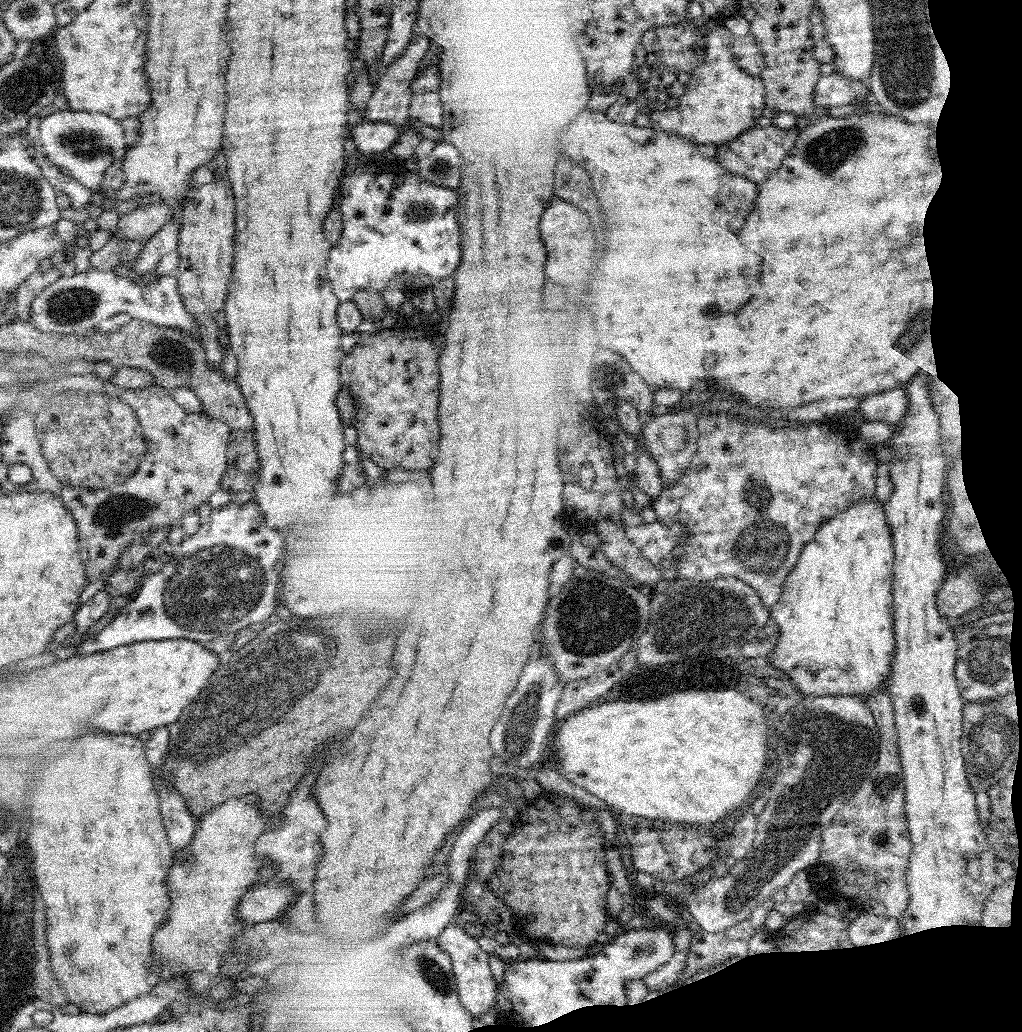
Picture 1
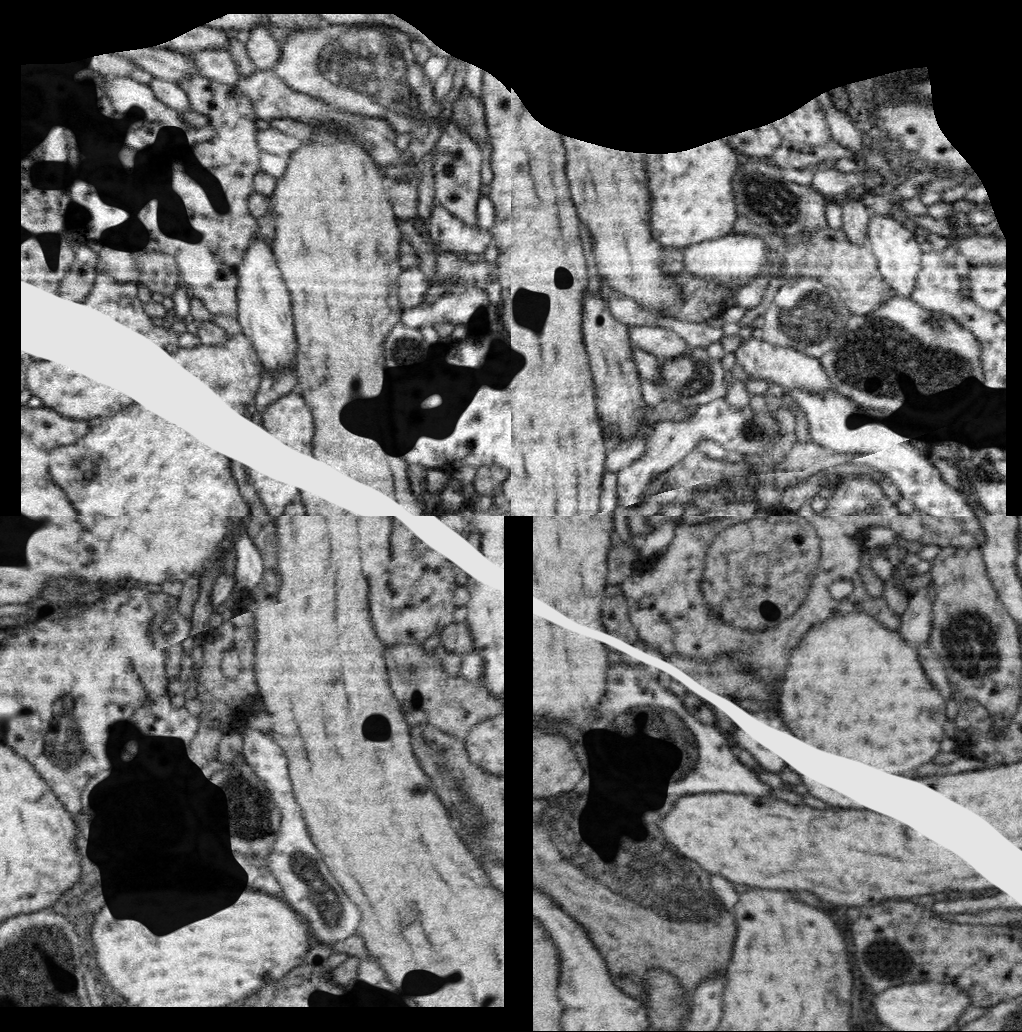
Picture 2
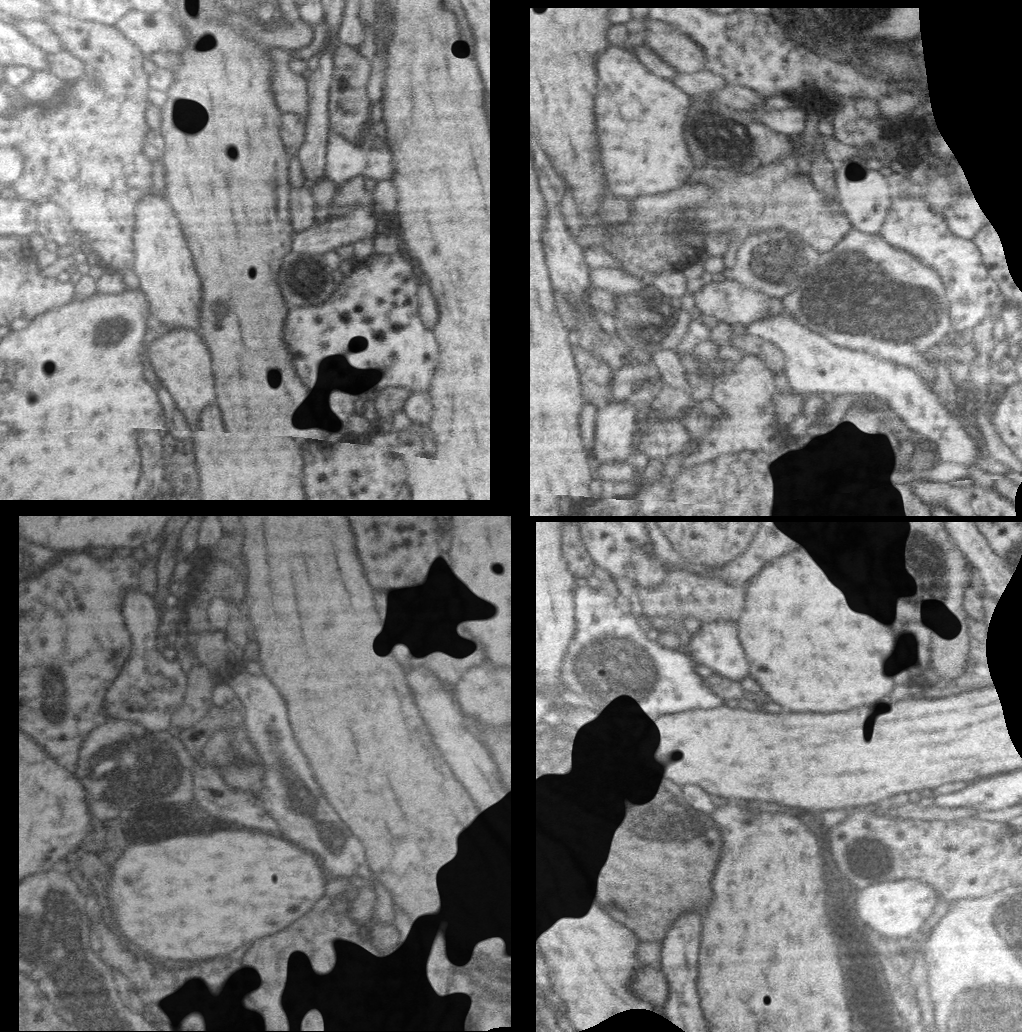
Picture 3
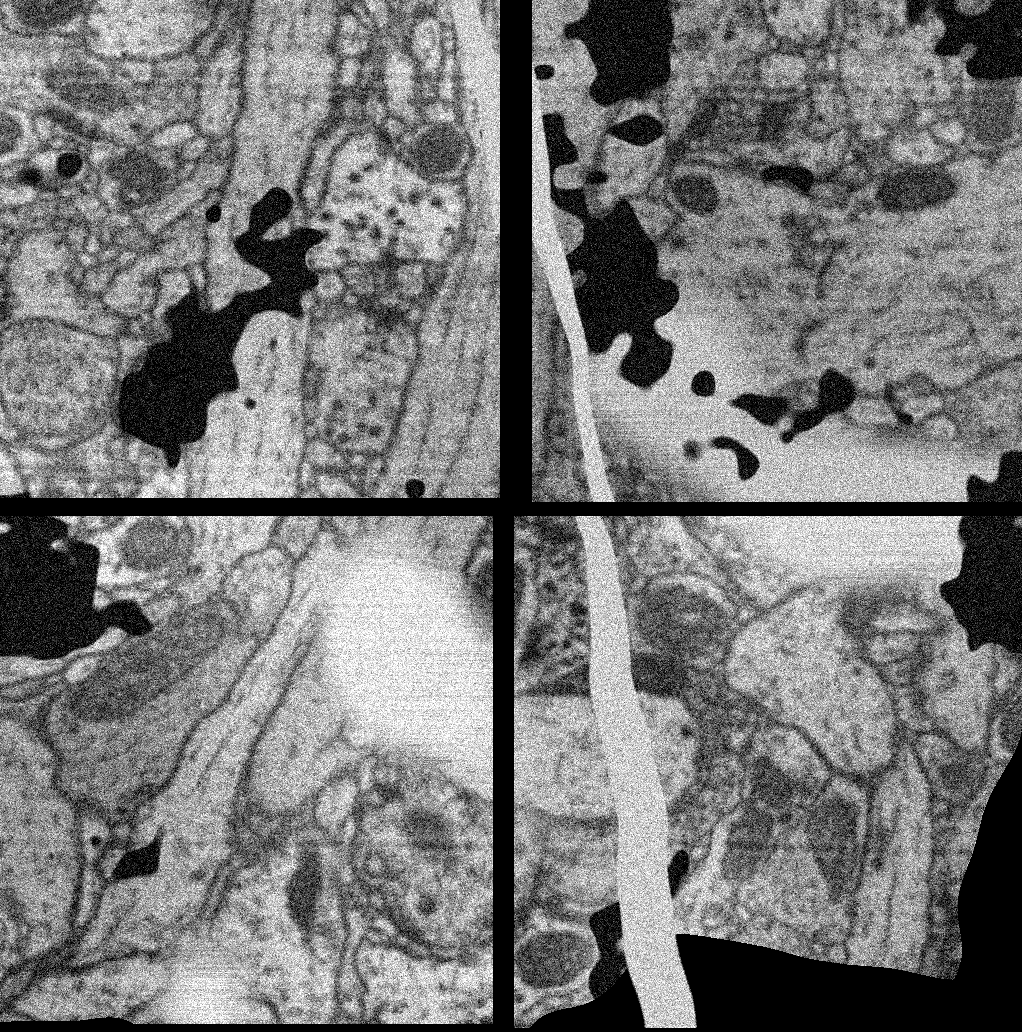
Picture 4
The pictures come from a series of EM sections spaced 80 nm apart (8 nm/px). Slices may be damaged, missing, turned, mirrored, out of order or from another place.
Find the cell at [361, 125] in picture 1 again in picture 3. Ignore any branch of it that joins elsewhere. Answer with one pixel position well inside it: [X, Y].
[337, 231]

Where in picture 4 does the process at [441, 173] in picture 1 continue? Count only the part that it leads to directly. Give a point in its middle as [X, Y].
[438, 151]

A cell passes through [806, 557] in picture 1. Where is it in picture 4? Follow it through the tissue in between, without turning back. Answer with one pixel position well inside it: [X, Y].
[801, 661]

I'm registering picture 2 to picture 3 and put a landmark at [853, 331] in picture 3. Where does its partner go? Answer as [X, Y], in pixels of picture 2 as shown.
[879, 398]

